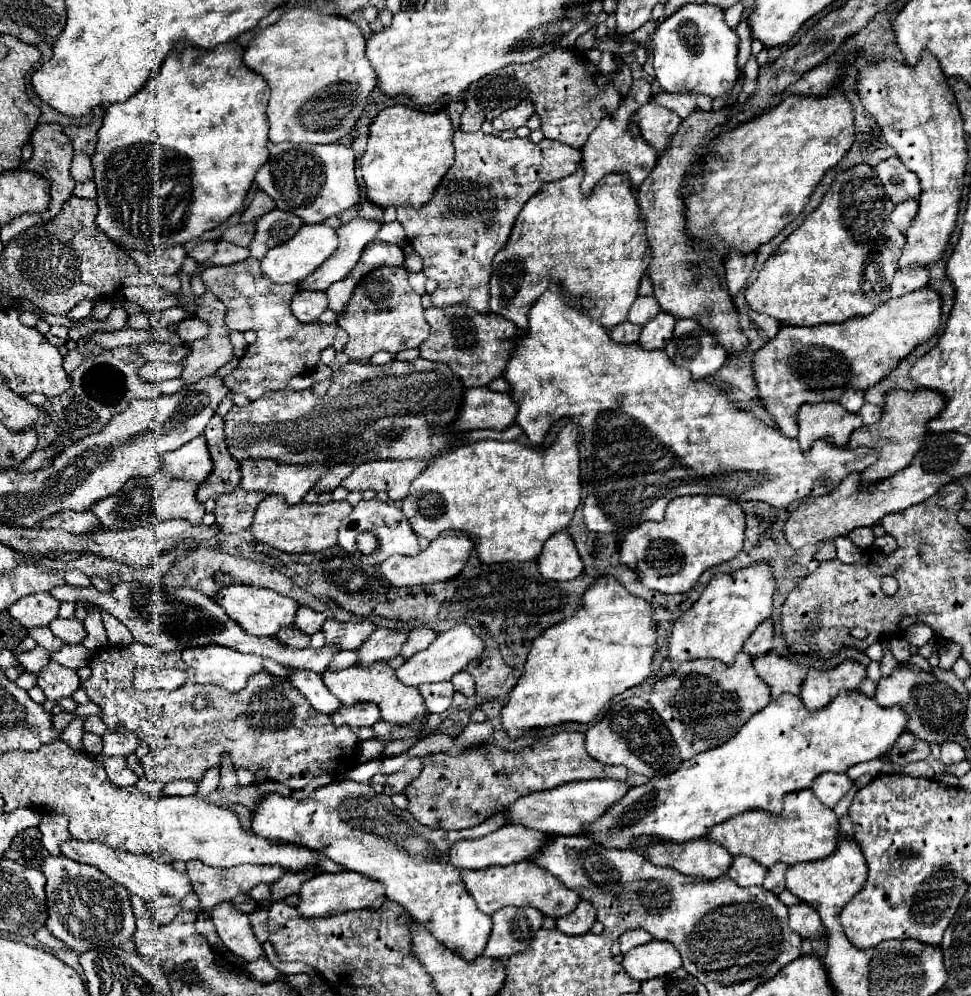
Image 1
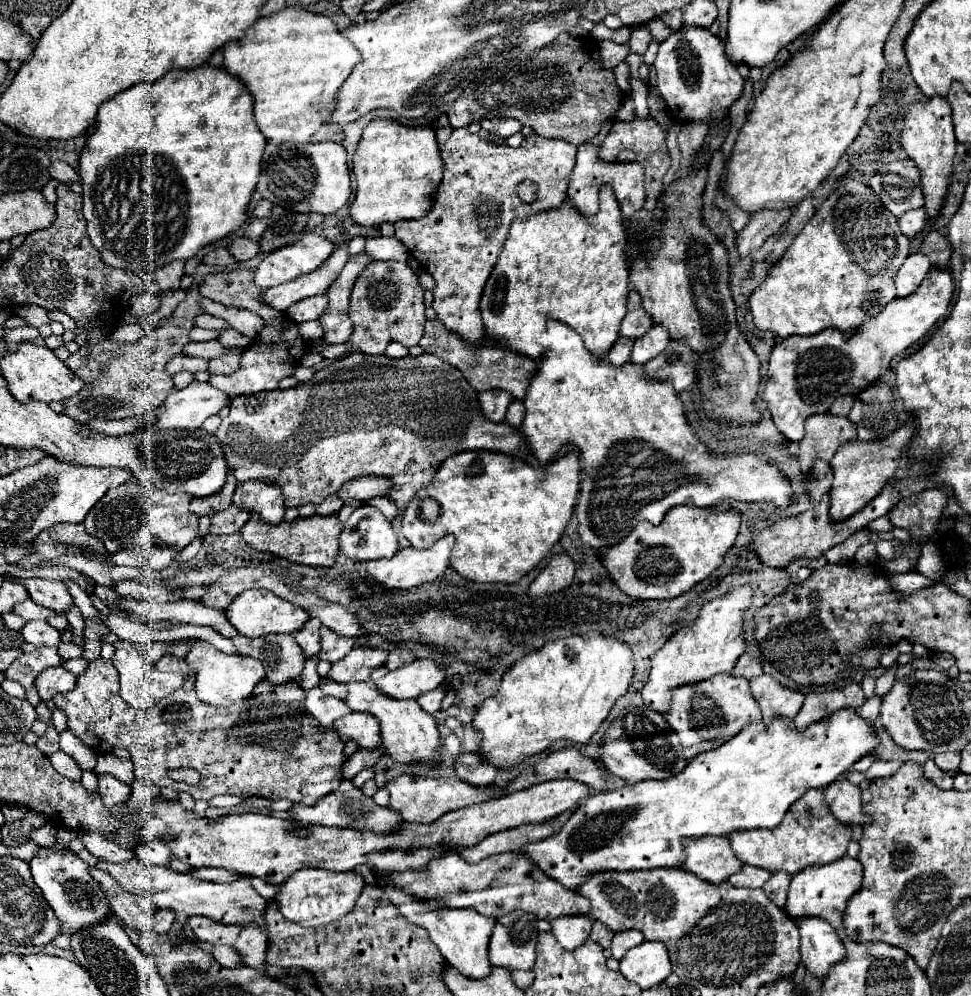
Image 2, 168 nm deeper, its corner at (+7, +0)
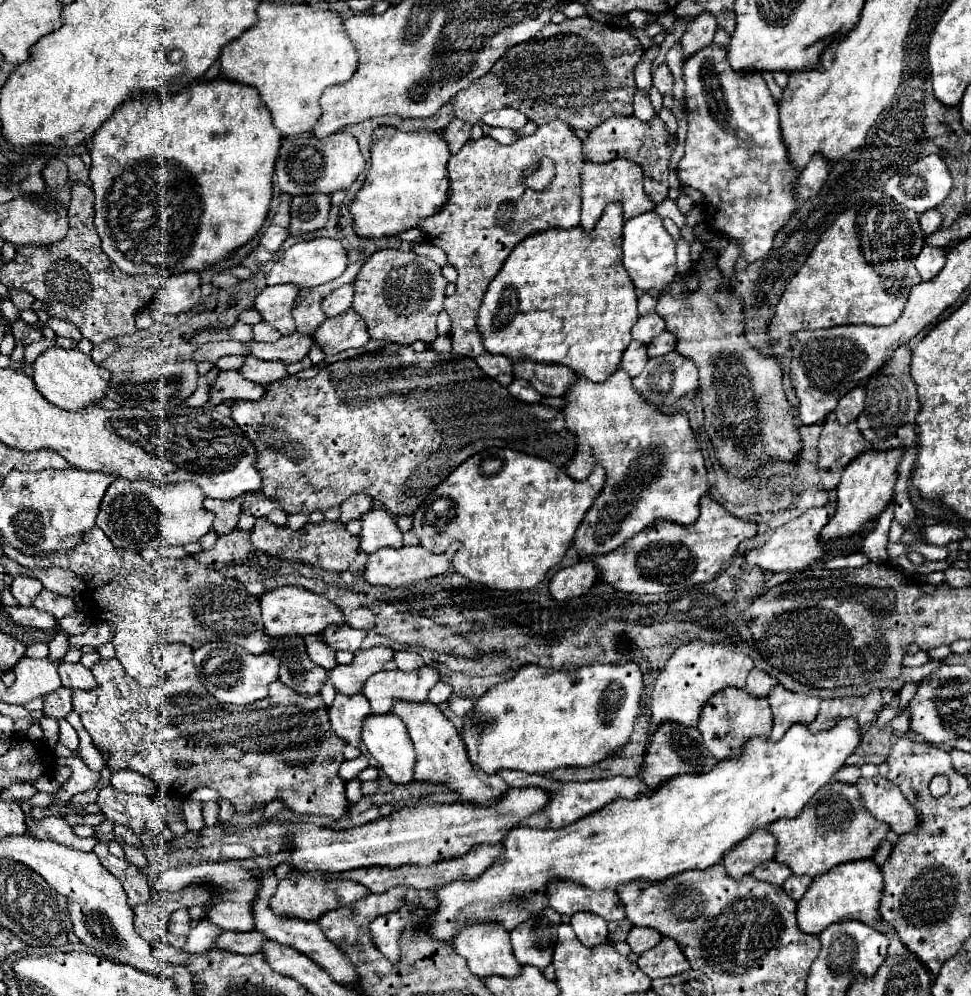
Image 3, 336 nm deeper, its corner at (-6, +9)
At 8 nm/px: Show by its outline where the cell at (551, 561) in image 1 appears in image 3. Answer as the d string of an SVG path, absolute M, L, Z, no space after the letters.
M590 557L580 559L576 565L560 569L550 581L550 595L558 601L566 601L584 595L596 581L596 567Z

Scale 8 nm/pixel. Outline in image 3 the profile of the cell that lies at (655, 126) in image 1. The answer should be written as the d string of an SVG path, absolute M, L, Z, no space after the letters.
M612 117L604 121L598 129L590 131L584 141L584 157L594 163L606 163L614 159L630 159L638 163L644 171L646 187L644 191L652 197L654 203L662 203L668 197L668 175L670 175L670 155L676 149L676 137L666 129L660 117L652 117L650 121L640 121L638 117Z

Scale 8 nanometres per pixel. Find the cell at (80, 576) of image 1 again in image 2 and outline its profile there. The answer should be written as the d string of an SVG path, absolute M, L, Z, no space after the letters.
M75 604L67 610L67 620L69 620L69 624L71 624L71 632L73 632L71 642L73 642L75 646L83 646L83 630L85 630L85 620L83 620L83 616L81 616L81 612L79 612L79 608L77 608Z

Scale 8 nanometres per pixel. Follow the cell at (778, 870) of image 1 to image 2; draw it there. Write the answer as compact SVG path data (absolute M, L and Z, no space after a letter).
M777 872L769 878L769 882L765 882L763 890L765 894L769 896L769 900L773 904L777 904L779 908L783 908L785 904L785 898L787 898L787 890L789 890L789 882L791 882L791 876L787 872Z

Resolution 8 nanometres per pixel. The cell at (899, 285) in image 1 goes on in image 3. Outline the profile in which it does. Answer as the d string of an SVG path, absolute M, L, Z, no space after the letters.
M924 245L920 255L916 257L916 269L922 277L922 281L930 281L946 263L946 255L944 249L940 247L932 247L932 245Z

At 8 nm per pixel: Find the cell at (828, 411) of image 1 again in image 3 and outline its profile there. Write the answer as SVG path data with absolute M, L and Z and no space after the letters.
M830 413L822 425L818 439L818 467L824 489L834 489L840 481L842 469L862 451L870 449L870 443L858 431L856 421L850 425L838 425L834 413Z

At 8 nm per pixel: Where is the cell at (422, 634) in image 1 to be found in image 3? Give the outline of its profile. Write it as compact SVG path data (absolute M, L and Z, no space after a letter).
M396 651L394 661L396 661L398 669L402 669L402 671L414 671L424 665L422 657L416 651Z

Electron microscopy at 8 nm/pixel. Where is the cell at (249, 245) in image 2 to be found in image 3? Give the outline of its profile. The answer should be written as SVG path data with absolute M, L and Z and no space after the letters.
M270 225L270 227L264 231L264 235L260 237L260 245L262 245L264 249L276 253L276 251L282 247L282 243L284 243L286 237L288 237L288 229L282 229L282 227L274 227L274 225Z

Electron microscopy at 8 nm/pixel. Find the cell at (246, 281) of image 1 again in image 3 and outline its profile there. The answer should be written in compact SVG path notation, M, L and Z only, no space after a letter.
M246 357L240 373L242 373L242 377L246 377L258 385L270 385L272 381L288 377L286 365L282 365L282 361L262 361L256 357Z

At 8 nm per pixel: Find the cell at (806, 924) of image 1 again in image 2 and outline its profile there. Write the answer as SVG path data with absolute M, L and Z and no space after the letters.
M803 918L797 924L801 930L801 962L821 980L833 964L845 958L845 946L835 928L821 918Z

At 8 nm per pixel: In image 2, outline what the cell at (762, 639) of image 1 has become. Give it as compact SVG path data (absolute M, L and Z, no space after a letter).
M743 654L737 662L737 666L733 668L733 676L741 676L741 678L747 678L747 680L751 680L759 674L763 674L761 664L755 658L751 658L749 654Z

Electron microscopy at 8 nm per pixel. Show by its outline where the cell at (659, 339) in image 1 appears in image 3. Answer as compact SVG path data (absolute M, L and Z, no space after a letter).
M662 331L654 341L648 345L648 357L660 357L662 353L674 351L676 347L676 337L670 331Z

